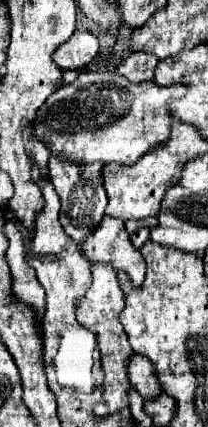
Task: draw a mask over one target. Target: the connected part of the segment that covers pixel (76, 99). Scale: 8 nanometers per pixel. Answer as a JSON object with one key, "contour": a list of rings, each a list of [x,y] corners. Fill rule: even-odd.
{"contour":[[[81,72],[75,84],[59,88],[45,100],[45,104],[37,110],[37,116],[31,122],[31,126],[33,126],[33,134],[41,142],[45,142],[55,156],[67,158],[73,164],[93,164],[93,162],[135,164],[147,150],[151,150],[157,144],[163,144],[163,140],[169,138],[173,118],[165,108],[165,102],[169,98],[181,98],[181,96],[185,96],[185,86],[161,88],[155,86],[155,82],[133,84],[123,76],[111,72]],[[57,116],[61,116],[63,120],[61,124],[57,122]]]}

